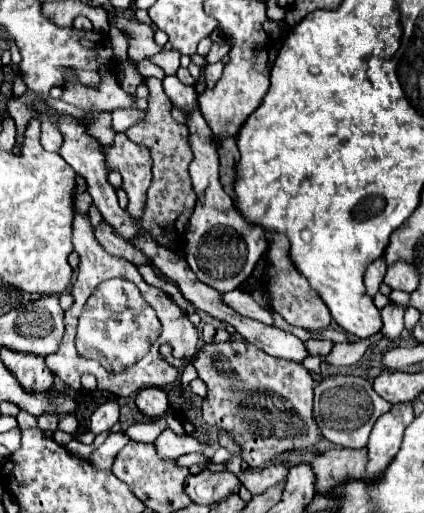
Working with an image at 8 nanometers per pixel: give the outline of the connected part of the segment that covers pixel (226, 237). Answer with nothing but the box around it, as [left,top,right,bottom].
[163,76,267,294]

